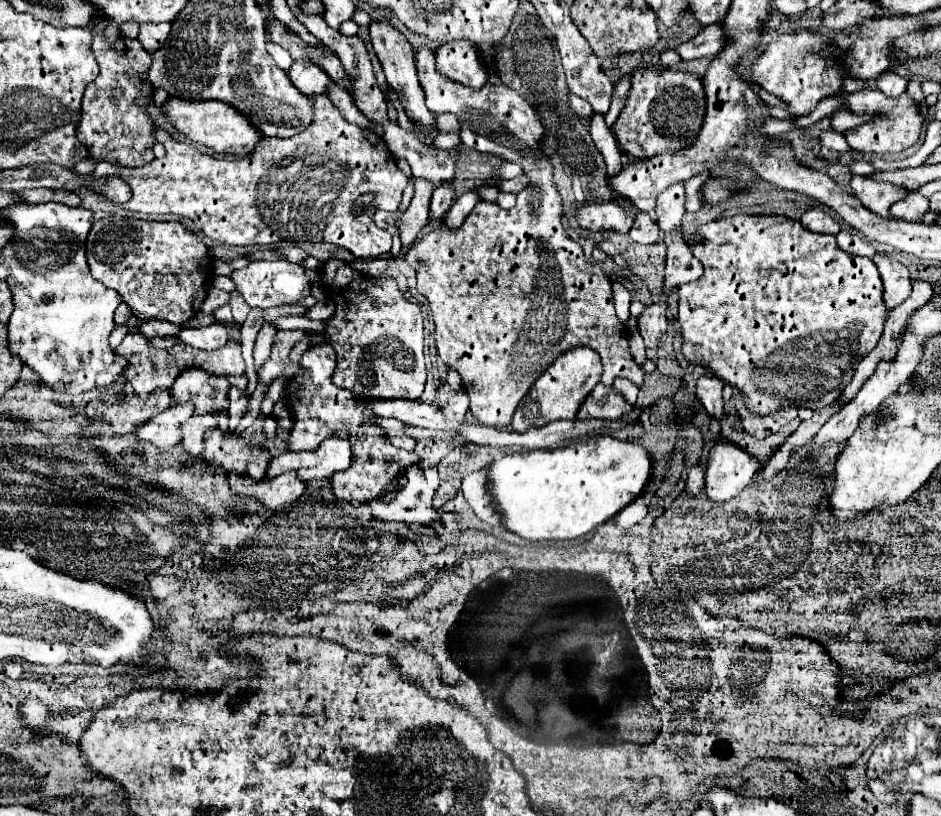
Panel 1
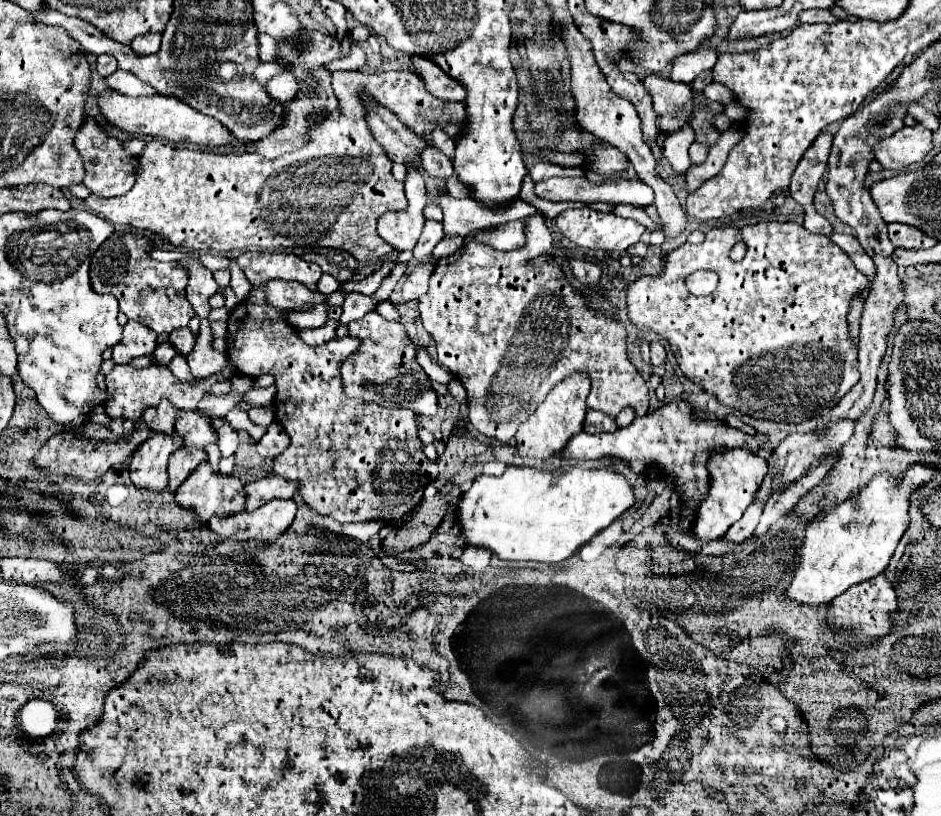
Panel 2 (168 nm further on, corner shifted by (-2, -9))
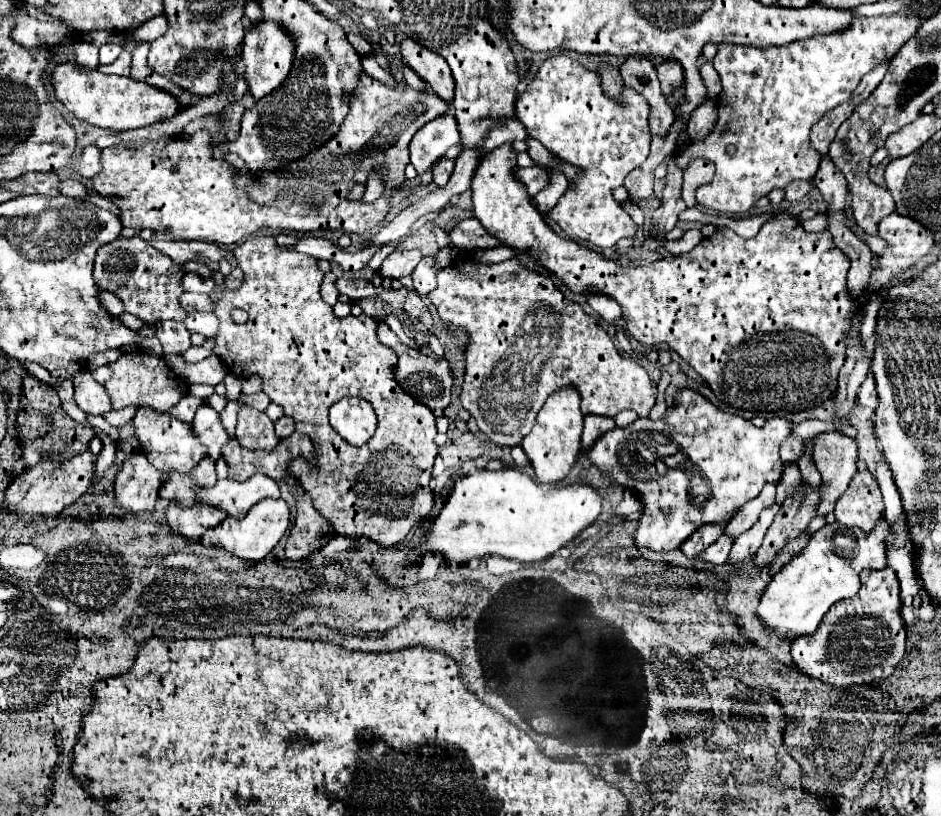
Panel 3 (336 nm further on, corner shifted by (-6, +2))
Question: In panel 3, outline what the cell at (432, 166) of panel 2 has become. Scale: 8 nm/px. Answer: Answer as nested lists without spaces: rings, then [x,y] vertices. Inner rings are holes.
[[[439,158],[435,164],[433,164],[433,182],[437,186],[445,186],[449,176],[451,176],[451,170],[453,170],[453,164],[455,160],[449,160],[449,158]]]

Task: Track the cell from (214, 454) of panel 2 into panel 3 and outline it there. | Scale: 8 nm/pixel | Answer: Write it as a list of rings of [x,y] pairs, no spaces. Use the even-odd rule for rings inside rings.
[[[205,455],[191,471],[191,477],[195,484],[201,484],[202,487],[214,486],[218,481],[215,462]]]

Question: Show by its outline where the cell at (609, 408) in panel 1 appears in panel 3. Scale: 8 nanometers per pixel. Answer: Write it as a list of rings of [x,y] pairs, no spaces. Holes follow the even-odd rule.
[[[587,414],[585,416],[585,428],[583,428],[583,446],[591,446],[591,442],[595,442],[595,438],[599,438],[599,434],[607,432],[615,428],[615,420],[607,418],[607,416],[597,416],[597,414]]]

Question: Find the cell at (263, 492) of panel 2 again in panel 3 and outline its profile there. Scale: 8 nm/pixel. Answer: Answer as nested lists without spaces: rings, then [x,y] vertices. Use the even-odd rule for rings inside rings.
[[[255,474],[245,482],[235,480],[219,480],[211,488],[199,490],[199,502],[207,502],[219,508],[225,508],[231,516],[243,518],[251,506],[255,506],[263,498],[279,498],[279,484],[265,474]]]

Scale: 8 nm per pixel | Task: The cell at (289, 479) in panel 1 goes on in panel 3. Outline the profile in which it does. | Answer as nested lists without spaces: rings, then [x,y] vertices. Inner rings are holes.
[[[265,498],[261,502],[257,502],[243,518],[231,518],[227,516],[221,524],[213,526],[213,528],[207,528],[205,534],[203,534],[203,544],[215,544],[215,546],[223,546],[227,548],[229,552],[233,552],[235,556],[241,556],[245,560],[261,560],[265,558],[273,548],[275,544],[283,538],[283,534],[289,530],[289,506],[283,498]]]

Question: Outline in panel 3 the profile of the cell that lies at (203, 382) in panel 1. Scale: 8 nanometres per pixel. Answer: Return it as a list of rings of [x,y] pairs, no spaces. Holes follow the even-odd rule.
[[[139,406],[133,424],[135,436],[141,442],[141,448],[147,452],[149,462],[157,466],[157,470],[163,470],[163,474],[171,474],[173,470],[191,472],[193,466],[207,454],[207,446],[199,442],[193,424],[179,420],[169,412],[157,412],[149,406]]]

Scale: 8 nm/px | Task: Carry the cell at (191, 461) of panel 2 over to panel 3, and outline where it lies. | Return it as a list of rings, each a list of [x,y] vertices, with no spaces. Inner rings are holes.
[[[173,472],[169,474],[169,480],[161,486],[161,498],[165,500],[179,500],[183,506],[191,504],[197,496],[197,490],[201,484],[195,484],[189,472]]]

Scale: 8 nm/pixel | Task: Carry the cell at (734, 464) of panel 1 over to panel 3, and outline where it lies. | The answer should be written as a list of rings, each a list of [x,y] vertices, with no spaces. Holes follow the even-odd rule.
[[[721,522],[721,524],[705,524],[701,526],[699,530],[695,530],[683,544],[681,544],[681,550],[693,558],[693,556],[699,556],[709,544],[713,544],[727,528],[727,522]]]

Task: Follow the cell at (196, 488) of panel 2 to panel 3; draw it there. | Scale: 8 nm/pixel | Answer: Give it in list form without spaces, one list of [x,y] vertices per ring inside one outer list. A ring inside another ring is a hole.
[[[171,500],[167,506],[169,526],[185,538],[199,538],[203,528],[217,526],[223,522],[223,518],[227,518],[227,514],[221,508],[207,506],[203,502],[195,502],[193,506],[179,506],[177,500]]]

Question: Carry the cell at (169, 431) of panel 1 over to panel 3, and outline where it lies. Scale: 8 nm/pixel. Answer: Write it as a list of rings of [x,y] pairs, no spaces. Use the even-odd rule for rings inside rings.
[[[143,450],[131,452],[119,468],[115,478],[117,506],[121,514],[147,514],[155,508],[159,500],[159,488],[163,482],[163,474],[151,466],[147,454]]]

